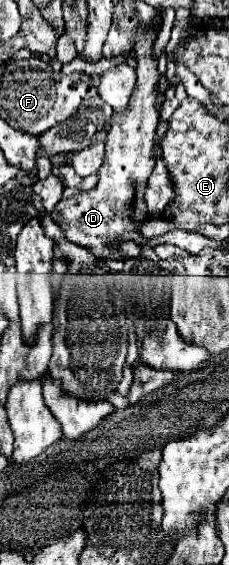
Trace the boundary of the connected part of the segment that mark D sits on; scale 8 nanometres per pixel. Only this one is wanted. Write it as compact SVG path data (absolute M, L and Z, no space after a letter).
M140 26L136 32L136 44L134 44L134 56L136 56L136 88L130 96L128 106L124 112L112 114L112 126L106 136L106 158L102 168L98 170L98 184L94 190L82 192L72 198L62 198L56 208L52 210L52 220L64 230L66 238L74 242L76 246L88 248L94 252L94 256L106 256L106 258L120 258L118 246L108 246L126 228L126 208L134 208L130 204L134 198L144 196L146 180L154 170L154 158L152 158L152 140L158 126L158 104L156 104L156 88L160 80L158 62L154 56L154 42L156 32L152 26Z

